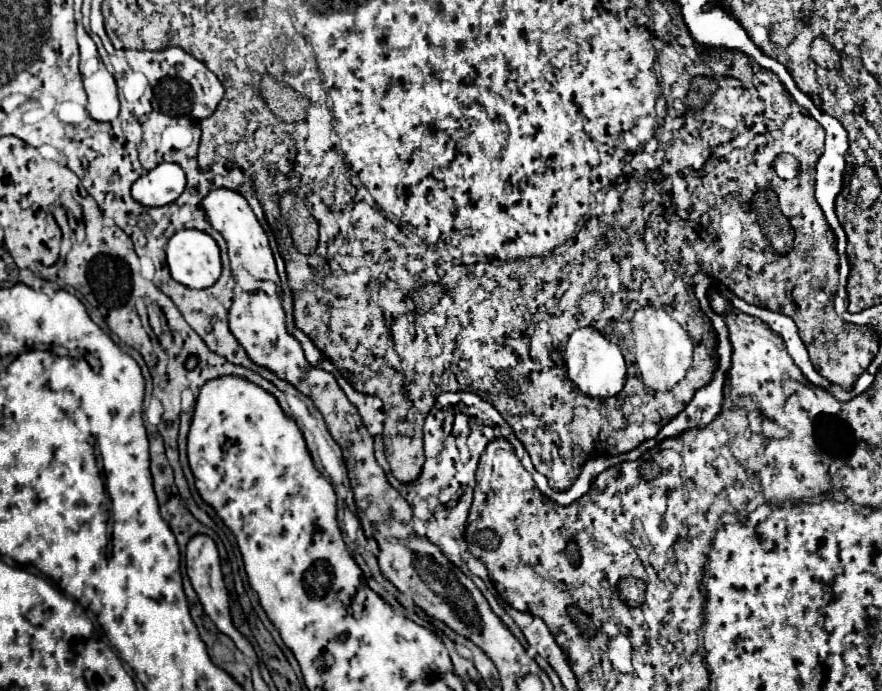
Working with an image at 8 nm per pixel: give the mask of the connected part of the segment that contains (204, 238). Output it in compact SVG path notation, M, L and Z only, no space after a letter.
M180 230L176 232L166 246L166 262L170 268L170 274L176 282L184 284L186 288L194 288L194 290L202 290L212 286L222 272L220 266L220 250L218 244L214 242L212 236L200 232L200 230Z

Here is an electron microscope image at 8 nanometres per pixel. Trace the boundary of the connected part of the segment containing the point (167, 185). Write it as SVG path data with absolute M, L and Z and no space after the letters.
M160 164L132 184L132 198L148 208L166 206L184 192L184 186L186 176L178 164Z

